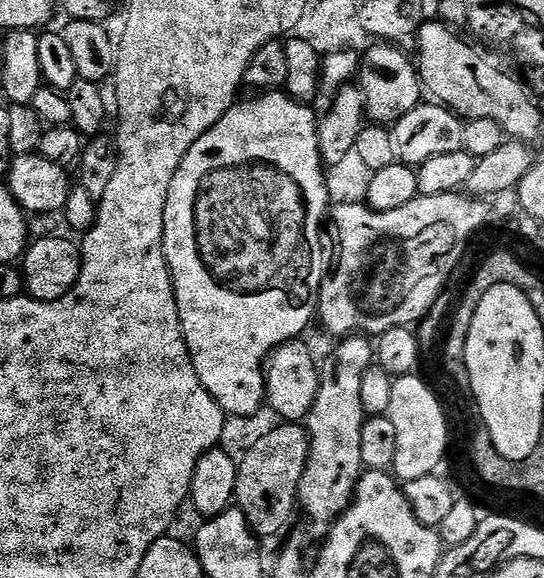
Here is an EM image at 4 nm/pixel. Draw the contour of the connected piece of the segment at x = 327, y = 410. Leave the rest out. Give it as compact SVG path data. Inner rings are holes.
M369 336L343 337L335 345L338 346L327 355L326 362L324 360L321 362L320 387L316 403L312 403L312 411L304 422L306 433L310 437L310 458L304 467L304 475L298 488L298 504L301 512L306 512L307 519L314 524L314 529L319 535L325 534L328 527L333 525L350 506L350 502L354 499L354 489L364 472L360 459L360 431L364 427L367 415L364 403L360 403L360 391L364 387L364 371L368 371L376 361L376 349Z

